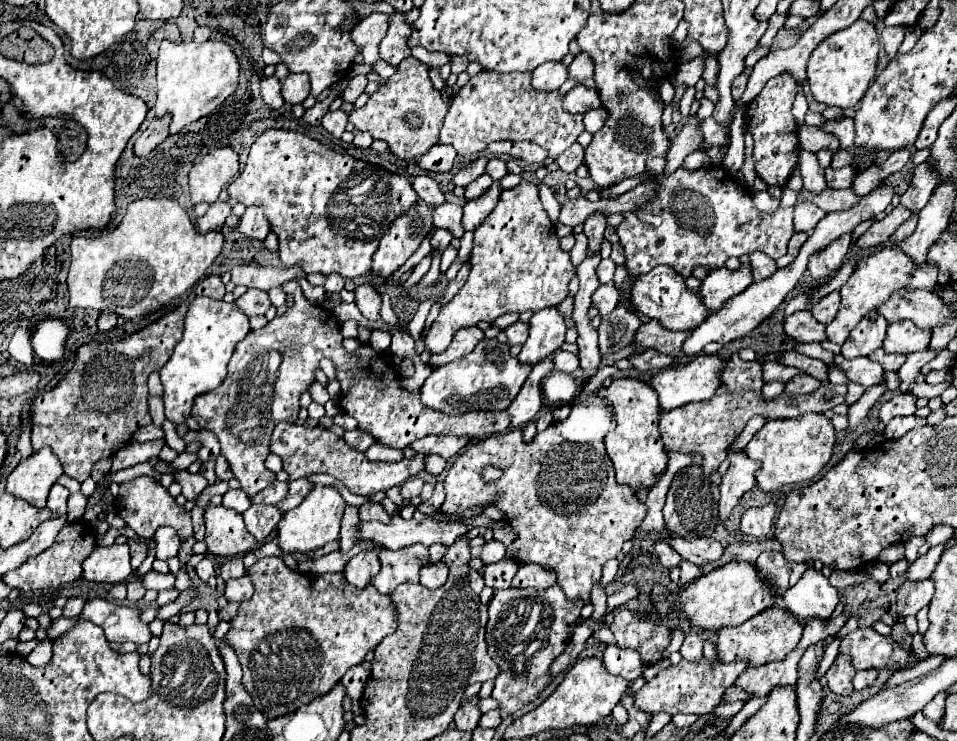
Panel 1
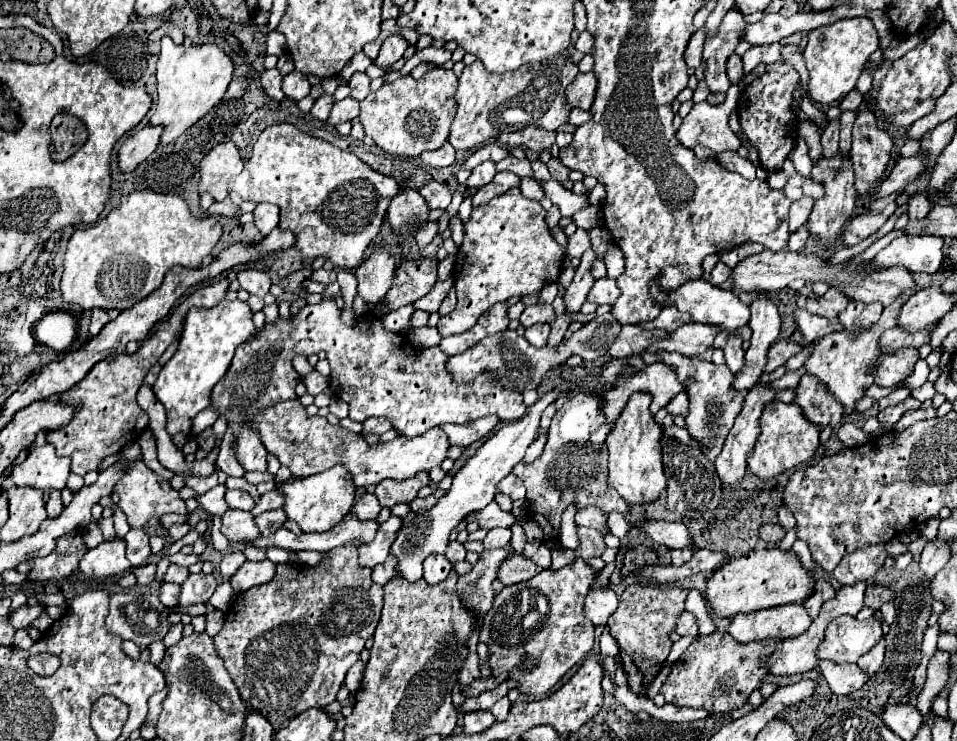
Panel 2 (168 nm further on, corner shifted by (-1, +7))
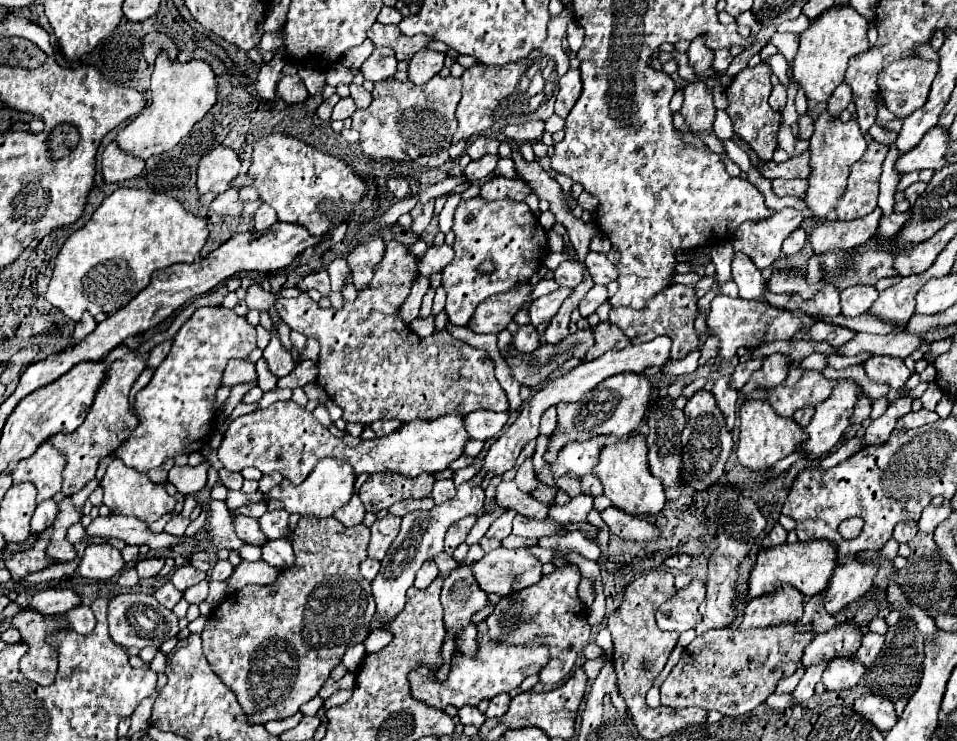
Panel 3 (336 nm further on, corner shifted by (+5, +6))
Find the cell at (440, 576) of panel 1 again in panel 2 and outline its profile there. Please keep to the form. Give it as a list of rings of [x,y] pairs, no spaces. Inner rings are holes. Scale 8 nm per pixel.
[[[429,555],[427,561],[423,563],[423,567],[425,567],[423,579],[429,585],[437,585],[437,583],[441,583],[449,575],[449,571],[451,571],[453,565],[447,561],[445,555]]]

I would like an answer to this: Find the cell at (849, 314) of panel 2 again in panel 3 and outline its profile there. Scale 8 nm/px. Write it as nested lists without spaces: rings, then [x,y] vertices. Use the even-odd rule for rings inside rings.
[[[849,286],[841,292],[841,314],[855,318],[877,300],[877,290],[873,286]]]

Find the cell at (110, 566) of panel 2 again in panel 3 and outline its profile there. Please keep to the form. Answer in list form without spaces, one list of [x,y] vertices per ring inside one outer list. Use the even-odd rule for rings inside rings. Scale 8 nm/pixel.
[[[91,544],[85,550],[85,556],[81,558],[77,572],[83,578],[107,580],[117,572],[121,572],[123,568],[125,568],[125,562],[121,558],[121,550],[109,544]]]

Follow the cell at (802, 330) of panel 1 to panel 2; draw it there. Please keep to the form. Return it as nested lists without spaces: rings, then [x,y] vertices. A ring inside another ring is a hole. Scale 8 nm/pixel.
[[[797,309],[795,321],[797,321],[797,325],[799,325],[807,343],[819,341],[819,337],[825,337],[827,333],[843,331],[843,325],[839,323],[839,319],[823,319],[819,315],[807,313],[807,309]]]

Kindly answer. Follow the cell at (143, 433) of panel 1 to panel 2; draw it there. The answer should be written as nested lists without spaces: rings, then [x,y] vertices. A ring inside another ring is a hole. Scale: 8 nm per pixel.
[[[221,301],[215,307],[193,307],[185,317],[185,327],[177,353],[161,369],[153,393],[167,411],[167,431],[191,435],[191,421],[203,407],[209,405],[211,389],[227,373],[233,353],[241,343],[247,343],[257,329],[253,327],[253,313],[247,303]]]

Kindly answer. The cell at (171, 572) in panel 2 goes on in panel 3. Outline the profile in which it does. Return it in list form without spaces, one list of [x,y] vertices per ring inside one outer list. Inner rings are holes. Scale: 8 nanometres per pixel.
[[[183,566],[183,568],[177,568],[173,574],[171,574],[171,582],[177,590],[185,592],[187,588],[199,584],[201,580],[205,580],[205,572],[193,568],[193,566]]]

